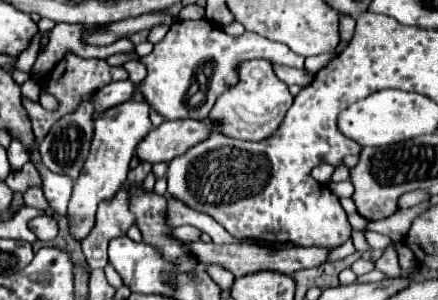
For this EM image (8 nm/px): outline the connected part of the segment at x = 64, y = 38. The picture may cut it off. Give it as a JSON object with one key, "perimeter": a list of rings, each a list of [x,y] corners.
{"perimeter":[[[57,23],[53,27],[53,31],[49,33],[49,41],[41,47],[29,77],[43,77],[47,75],[57,61],[63,57],[65,51],[73,51],[79,57],[99,57],[99,59],[107,59],[113,53],[119,51],[131,51],[135,45],[131,43],[129,37],[121,37],[121,41],[115,41],[113,45],[101,45],[101,49],[97,49],[97,45],[87,43],[87,37],[101,31],[105,25],[83,25],[83,23]]]}

